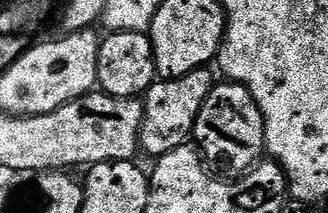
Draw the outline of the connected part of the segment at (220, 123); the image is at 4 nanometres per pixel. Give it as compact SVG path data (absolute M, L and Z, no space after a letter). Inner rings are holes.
M214 83L211 94L207 94L207 102L203 102L203 110L199 110L199 118L195 118L191 140L210 173L221 178L244 177L265 152L263 114L243 85Z

